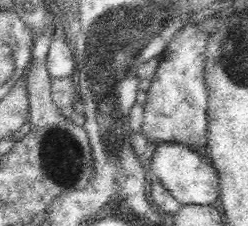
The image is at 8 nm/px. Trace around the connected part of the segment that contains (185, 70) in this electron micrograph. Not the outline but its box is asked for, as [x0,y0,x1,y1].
[143,21,208,151]

